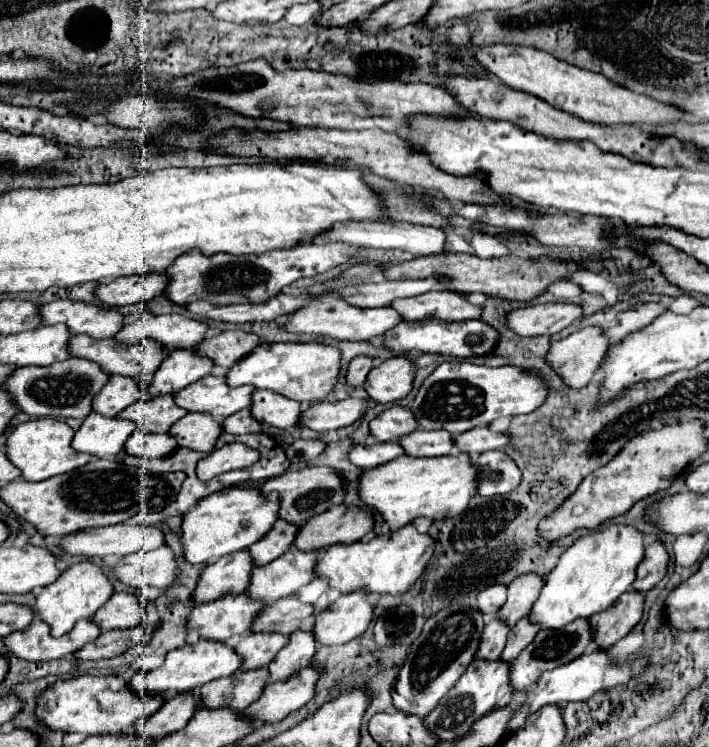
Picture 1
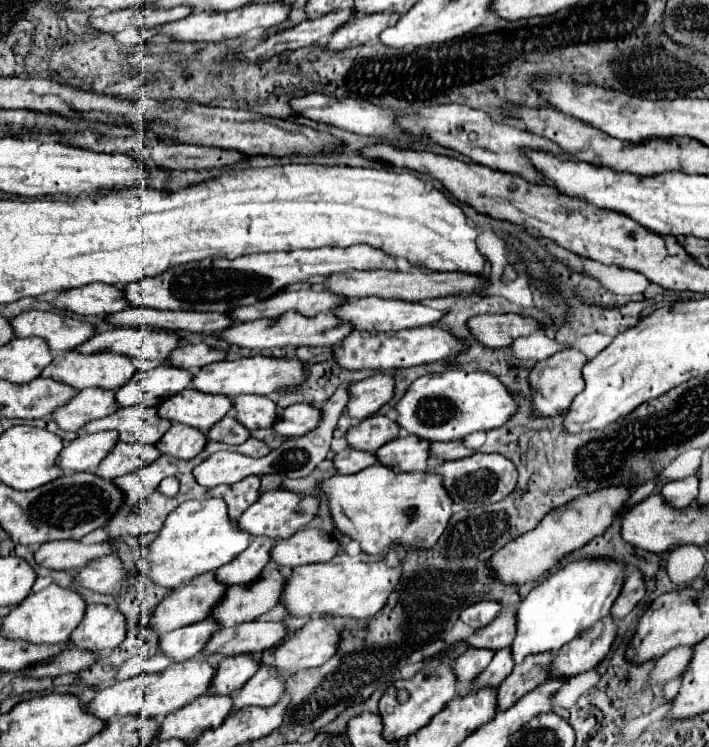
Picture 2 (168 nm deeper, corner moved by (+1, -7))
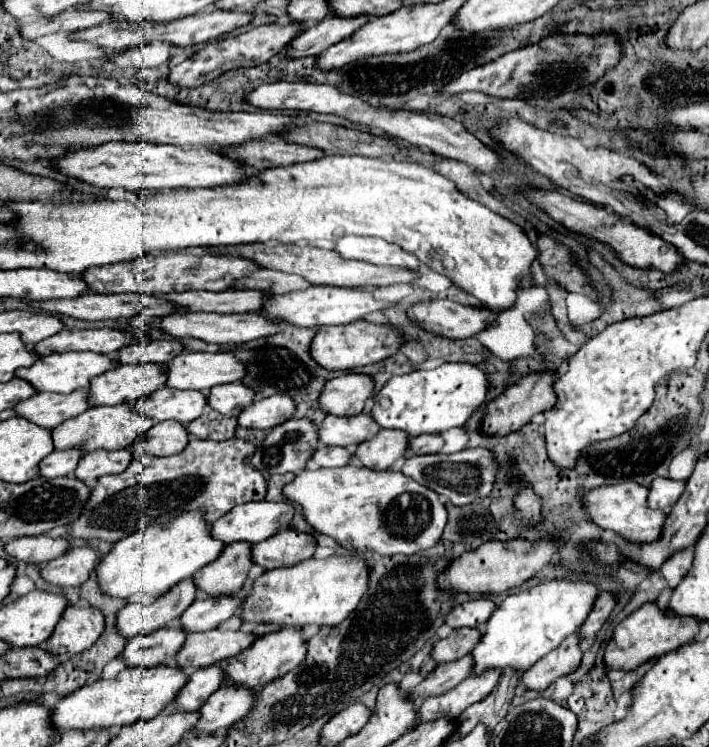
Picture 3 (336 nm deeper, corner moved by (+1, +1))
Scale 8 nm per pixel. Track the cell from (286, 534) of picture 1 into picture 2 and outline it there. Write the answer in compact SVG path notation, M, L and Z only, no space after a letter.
M251 537L249 547L239 553L231 563L223 565L215 571L215 577L219 583L231 587L231 585L247 585L249 581L255 581L261 573L261 569L269 563L269 551L273 547L273 541L267 537Z

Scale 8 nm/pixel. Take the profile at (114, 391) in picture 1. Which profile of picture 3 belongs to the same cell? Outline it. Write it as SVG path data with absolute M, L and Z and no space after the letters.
M73 391L67 395L37 393L35 397L25 399L23 403L15 405L15 411L21 417L25 417L45 429L55 429L65 419L75 417L75 415L87 411L89 407L93 407L89 403L89 395L85 391Z

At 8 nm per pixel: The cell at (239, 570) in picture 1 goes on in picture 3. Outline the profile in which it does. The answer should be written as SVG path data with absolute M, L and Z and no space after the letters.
M193 579L177 583L169 593L157 597L151 603L129 603L117 613L117 629L127 639L135 635L153 633L169 623L179 621L183 611L195 601L197 585Z

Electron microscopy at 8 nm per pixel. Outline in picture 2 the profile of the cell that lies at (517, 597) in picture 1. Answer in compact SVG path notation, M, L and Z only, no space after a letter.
M515 605L507 607L503 613L499 613L491 625L477 629L471 637L465 639L467 647L483 647L483 649L491 649L491 651L499 651L511 645L513 641L513 627L515 627Z

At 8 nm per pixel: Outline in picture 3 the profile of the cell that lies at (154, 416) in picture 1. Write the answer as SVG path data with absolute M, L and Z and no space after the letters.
M121 403L113 407L91 407L85 413L67 419L59 427L51 431L55 439L55 449L69 449L75 445L83 445L85 451L95 451L95 449L121 449L129 447L135 443L137 437L141 437L145 431L149 431L153 425L153 419L147 419L139 413L135 413L131 403Z

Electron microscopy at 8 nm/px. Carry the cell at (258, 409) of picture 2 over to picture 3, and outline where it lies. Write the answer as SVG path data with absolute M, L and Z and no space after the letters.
M243 383L217 385L209 393L209 405L223 415L237 417L243 409L247 409L257 399L257 393Z

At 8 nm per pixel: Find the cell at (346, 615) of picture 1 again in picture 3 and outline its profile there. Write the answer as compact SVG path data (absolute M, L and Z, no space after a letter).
M283 627L281 631L259 637L249 649L241 651L239 655L221 661L221 667L225 669L229 683L247 685L251 689L257 689L257 687L261 689L265 683L269 683L269 681L289 673L291 669L295 669L301 661L305 661L305 657L307 657L307 641L303 639L301 629Z

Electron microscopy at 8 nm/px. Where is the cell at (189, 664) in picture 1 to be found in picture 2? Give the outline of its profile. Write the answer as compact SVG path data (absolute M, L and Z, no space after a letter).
M189 659L185 663L171 663L165 671L153 675L137 675L121 683L113 683L97 691L97 695L85 705L85 711L101 721L109 721L117 715L137 715L141 719L163 719L169 713L185 707L189 701L197 699L201 693L209 691L209 683L215 675L215 667L203 663L201 659Z

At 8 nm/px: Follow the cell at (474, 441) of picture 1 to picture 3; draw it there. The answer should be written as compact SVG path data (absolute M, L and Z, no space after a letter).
M419 435L409 439L409 449L417 455L427 455L427 453L439 453L443 449L443 437L441 435Z

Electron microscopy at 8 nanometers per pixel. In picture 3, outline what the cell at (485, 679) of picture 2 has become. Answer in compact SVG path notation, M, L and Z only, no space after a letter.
M487 669L481 675L469 675L465 681L445 691L443 695L425 699L417 711L417 723L433 721L441 715L447 715L453 719L459 717L469 705L485 699L495 689L499 677L501 677L499 669Z

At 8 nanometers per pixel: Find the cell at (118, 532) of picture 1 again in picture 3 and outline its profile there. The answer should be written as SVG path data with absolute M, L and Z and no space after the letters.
M47 535L21 537L21 539L13 539L5 543L5 551L9 555L21 561L27 561L27 563L37 563L37 565L65 555L69 547L71 543L67 539L51 539Z

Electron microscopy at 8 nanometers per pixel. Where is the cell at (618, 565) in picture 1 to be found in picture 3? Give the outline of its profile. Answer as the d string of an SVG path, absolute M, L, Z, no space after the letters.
M549 579L531 589L509 595L491 615L485 635L471 651L475 659L475 673L485 669L513 667L517 671L529 669L543 655L553 651L565 637L577 633L593 609L599 587L591 581Z

